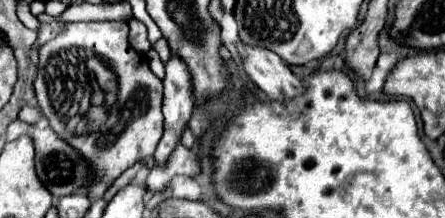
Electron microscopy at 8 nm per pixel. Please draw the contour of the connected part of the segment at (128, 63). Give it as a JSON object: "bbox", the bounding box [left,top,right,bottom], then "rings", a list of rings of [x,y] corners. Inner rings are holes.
{"bbox":[35,23,163,199],"rings":[[[67,23],[51,41],[39,47],[35,97],[51,129],[87,161],[93,181],[83,189],[87,197],[99,199],[113,181],[139,159],[153,157],[163,135],[163,83],[153,75],[149,63],[127,41],[127,23]],[[93,53],[105,61],[111,81],[99,79],[99,67],[91,67]]]}

